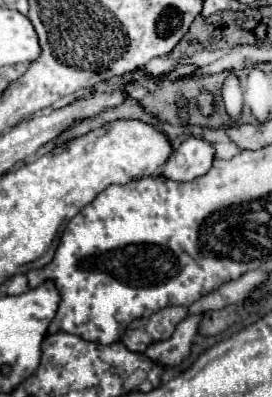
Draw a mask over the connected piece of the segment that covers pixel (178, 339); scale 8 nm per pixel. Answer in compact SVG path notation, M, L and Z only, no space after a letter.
M188 315L184 321L180 321L176 325L176 331L172 333L170 339L150 345L146 349L146 355L154 363L164 365L164 367L178 365L190 353L190 345L192 345L192 339L196 335L198 323L200 323L200 315Z

